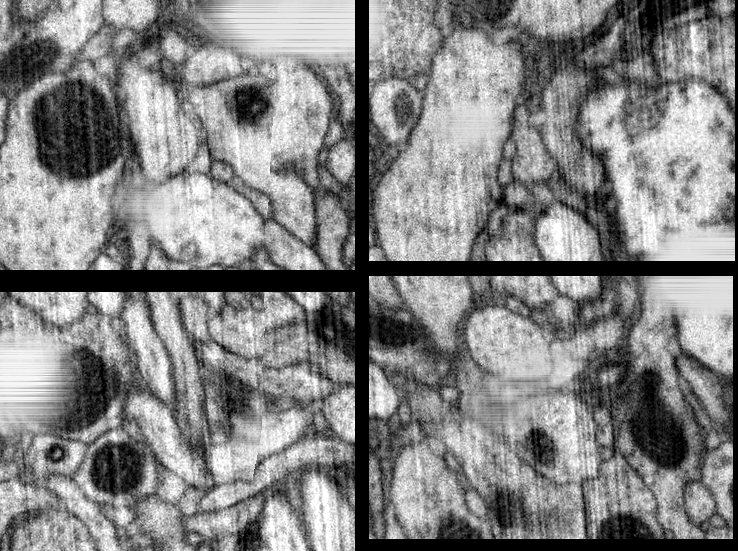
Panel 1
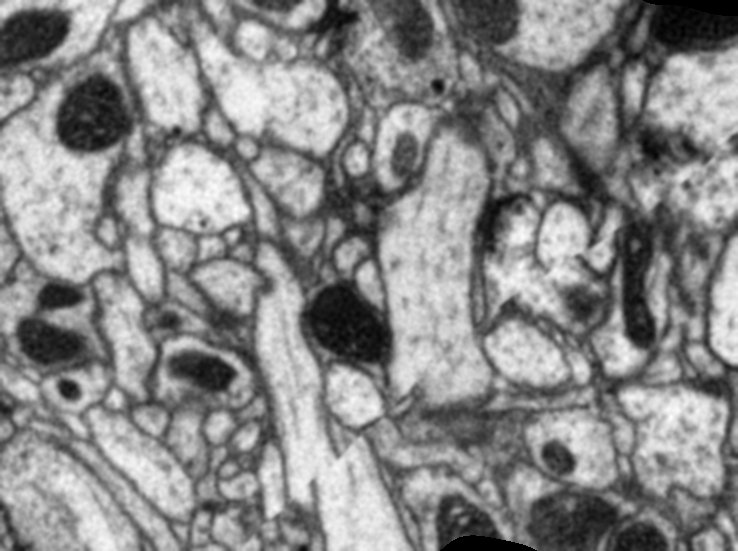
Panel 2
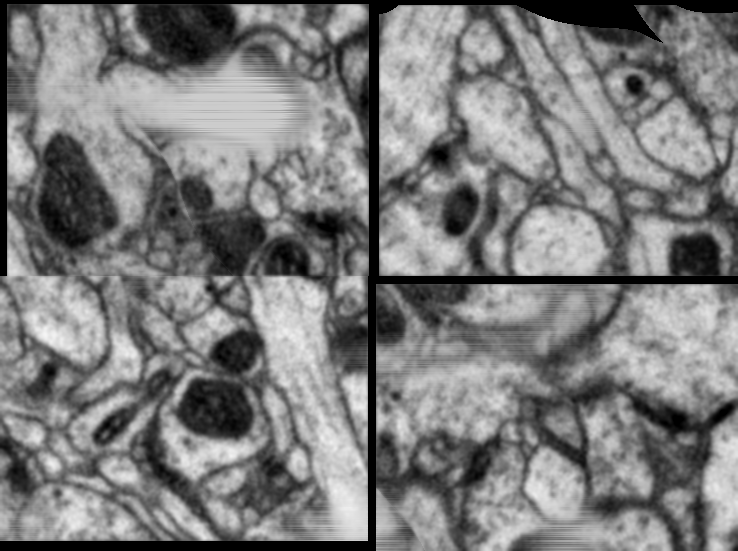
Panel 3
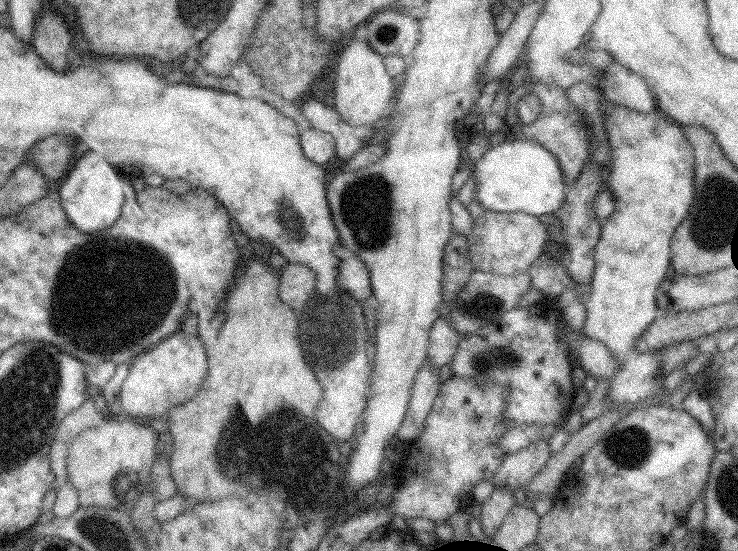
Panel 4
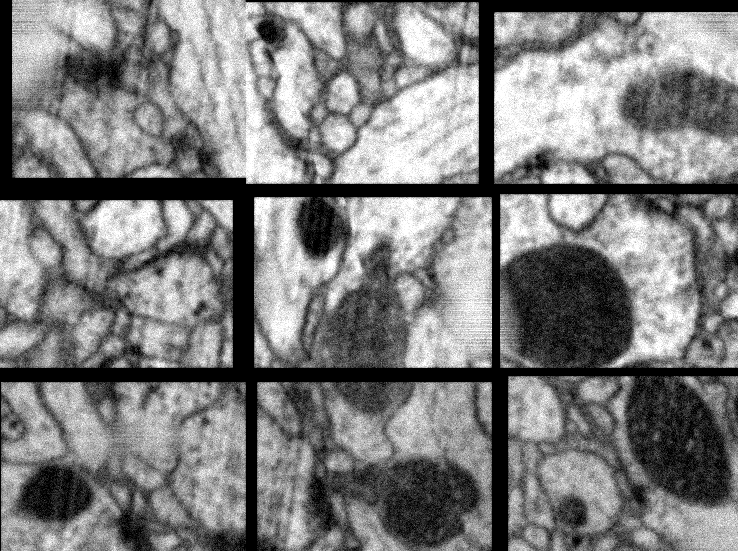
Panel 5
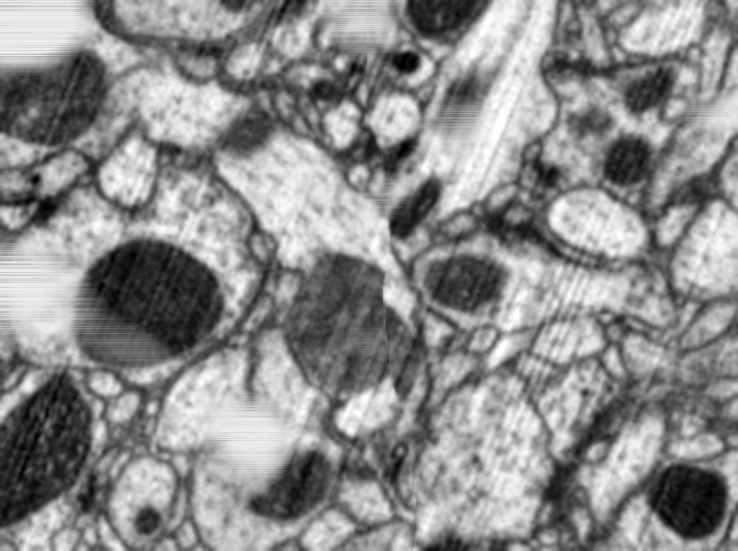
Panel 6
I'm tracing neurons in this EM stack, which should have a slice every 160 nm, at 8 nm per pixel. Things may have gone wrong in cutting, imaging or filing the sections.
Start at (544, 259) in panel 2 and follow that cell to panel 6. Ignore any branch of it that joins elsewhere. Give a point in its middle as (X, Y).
(126, 178)

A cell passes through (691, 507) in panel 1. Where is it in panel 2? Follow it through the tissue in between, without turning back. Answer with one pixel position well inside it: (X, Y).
(709, 542)

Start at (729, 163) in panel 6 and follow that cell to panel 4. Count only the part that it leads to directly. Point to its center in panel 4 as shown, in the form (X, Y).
(713, 235)

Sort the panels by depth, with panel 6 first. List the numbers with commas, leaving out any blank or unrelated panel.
6, 5, 4, 3, 2, 1

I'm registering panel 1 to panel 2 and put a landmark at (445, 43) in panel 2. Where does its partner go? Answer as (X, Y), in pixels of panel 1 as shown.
(435, 21)

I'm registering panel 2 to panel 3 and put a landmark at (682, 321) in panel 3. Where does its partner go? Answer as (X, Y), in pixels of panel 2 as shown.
(712, 84)

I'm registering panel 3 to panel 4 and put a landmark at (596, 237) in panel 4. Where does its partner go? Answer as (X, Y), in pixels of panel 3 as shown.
(89, 298)

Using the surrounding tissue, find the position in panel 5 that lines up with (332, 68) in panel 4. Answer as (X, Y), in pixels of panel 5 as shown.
(315, 66)

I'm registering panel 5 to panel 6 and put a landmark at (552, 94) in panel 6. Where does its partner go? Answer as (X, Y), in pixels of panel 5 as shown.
(171, 72)

